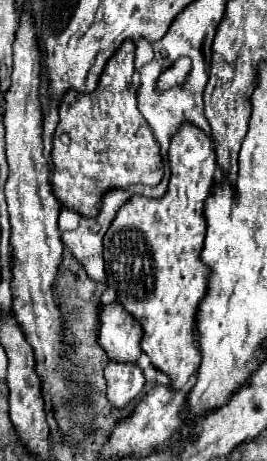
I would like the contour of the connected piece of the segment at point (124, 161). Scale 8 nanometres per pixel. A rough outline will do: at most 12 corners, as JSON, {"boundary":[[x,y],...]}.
{"boundary":[[134,43],[92,95],[62,97],[54,195],[96,217],[108,191],[158,185]]}

